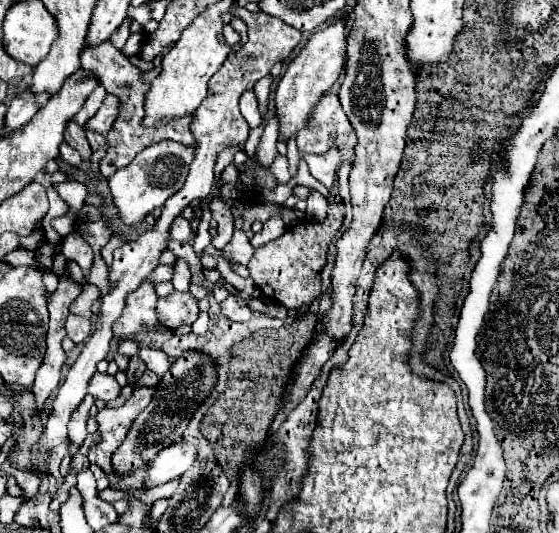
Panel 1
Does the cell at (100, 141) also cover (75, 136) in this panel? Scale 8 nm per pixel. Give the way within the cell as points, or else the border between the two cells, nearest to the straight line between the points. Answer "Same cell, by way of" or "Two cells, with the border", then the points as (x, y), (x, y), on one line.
Two cells, with the border (86, 131), (86, 138), (88, 139), (91, 148), (89, 162)

